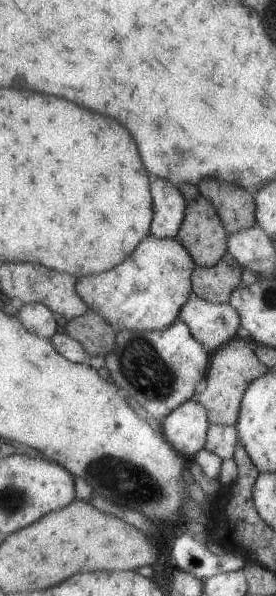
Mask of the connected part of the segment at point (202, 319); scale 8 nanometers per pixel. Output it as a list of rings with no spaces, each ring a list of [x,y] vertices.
[[[192,294],[181,307],[181,319],[209,353],[238,336],[240,316],[231,304],[210,303]]]

